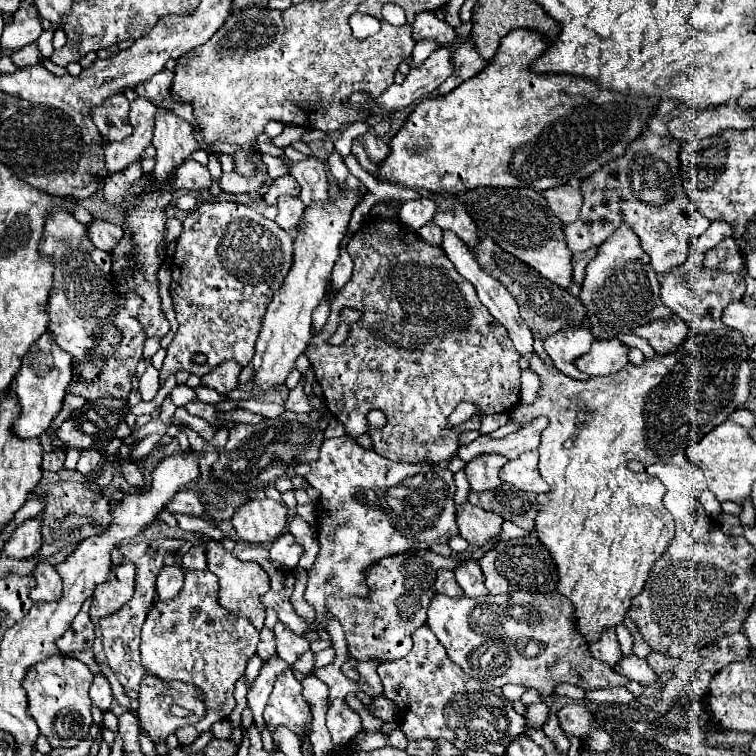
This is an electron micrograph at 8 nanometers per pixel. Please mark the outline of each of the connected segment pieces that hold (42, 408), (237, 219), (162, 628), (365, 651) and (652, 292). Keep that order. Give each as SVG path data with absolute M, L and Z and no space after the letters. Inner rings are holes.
M44 334L22 358L22 368L16 374L16 394L22 406L22 414L18 422L14 422L14 432L20 438L42 436L52 420L60 414L62 402L66 396L66 388L72 382L72 356L66 356L62 348L52 340L52 334Z
M208 202L196 206L184 218L184 232L176 242L170 264L170 296L180 326L176 338L166 350L164 366L160 370L160 386L170 374L176 374L180 370L186 370L194 376L204 376L220 366L224 360L236 360L240 366L248 366L250 356L254 356L254 340L258 338L262 312L266 312L266 304L270 304L274 292L282 288L282 280L292 268L292 254L292 236L284 232L274 220L264 218L254 208L236 202ZM196 352L208 356L208 362L204 366L192 364L192 356Z
M208 570L186 572L184 588L176 596L176 600L168 600L166 604L158 602L148 612L144 626L142 626L142 642L140 642L140 656L142 656L142 662L146 664L148 672L154 676L160 676L164 680L176 678L176 680L192 682L194 686L198 686L204 692L204 698L208 704L208 714L202 722L198 722L196 726L182 726L176 730L180 744L192 744L204 730L210 730L210 726L216 720L228 718L232 714L232 710L236 706L234 684L244 674L248 658L256 652L256 644L258 644L258 630L250 624L250 620L246 620L242 616L234 616L218 604L218 580Z
M410 550L378 560L366 568L368 596L330 596L326 606L340 620L350 656L372 660L376 664L392 662L406 656L412 648L412 634L426 622L426 610L436 594L436 570L452 570L458 560L440 556L432 550Z
M622 224L598 248L596 258L586 266L586 278L580 290L580 300L586 308L592 334L600 340L610 340L614 336L612 330L632 332L640 324L672 316L670 308L662 304L658 288L660 286L650 258L640 248L636 234L626 224Z

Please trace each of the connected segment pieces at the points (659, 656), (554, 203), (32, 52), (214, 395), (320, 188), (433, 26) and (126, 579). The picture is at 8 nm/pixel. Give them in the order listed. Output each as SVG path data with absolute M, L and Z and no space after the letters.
M650 650L650 654L648 654L646 660L648 660L650 668L652 668L656 674L672 672L672 670L676 668L676 664L678 664L676 658L668 658L668 656L664 656L662 652L652 652L652 650Z
M562 184L562 186L550 188L550 190L544 192L544 198L546 198L548 206L552 208L552 212L564 224L570 224L570 222L578 220L580 208L582 208L582 194L580 194L580 190L576 186Z
M36 41L24 46L11 56L12 61L19 68L27 68L37 64L42 64L43 55L40 53Z
M196 386L196 388L194 388L194 392L196 392L196 398L198 398L198 400L202 400L202 402L216 404L216 402L226 400L224 396L220 396L218 392L214 392L212 388L206 388L206 386Z
M306 158L302 162L290 160L290 174L298 180L302 192L300 200L308 208L314 200L324 200L328 196L328 176L326 166L318 158Z
M422 12L414 20L414 40L432 38L438 40L442 46L448 46L452 40L456 40L454 28L450 28L446 22L440 22L434 12Z
M124 562L110 572L106 582L96 586L94 596L92 596L92 606L90 606L90 616L94 620L102 616L110 616L132 598L134 574L136 574L134 564Z

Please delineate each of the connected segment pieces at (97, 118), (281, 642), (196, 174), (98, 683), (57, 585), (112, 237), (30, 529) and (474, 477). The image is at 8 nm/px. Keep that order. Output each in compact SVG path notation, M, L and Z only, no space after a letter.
M120 94L92 108L92 122L108 140L122 140L126 134L130 134L128 112L130 112L130 104L126 96Z
M282 622L274 626L274 636L276 636L276 652L288 664L294 664L310 648L310 642L304 636L290 632L290 628L286 628L286 624Z
M186 160L176 172L176 186L188 190L208 190L212 186L212 176L206 166L196 160Z
M94 676L94 684L90 686L90 698L92 698L92 704L98 706L104 714L110 710L114 696L112 696L110 684L104 676Z
M38 562L32 572L32 578L36 580L36 588L30 592L30 598L34 602L38 602L38 600L50 602L62 594L62 578L58 576L58 572L52 564Z
M94 218L88 226L88 236L90 240L96 244L96 248L100 250L106 250L110 252L114 248L114 244L122 238L122 228L108 222L108 220L100 220L100 218Z
M36 516L16 528L14 536L4 546L4 556L14 560L26 560L26 558L32 558L40 546L42 546L40 520Z
M486 454L478 456L472 462L466 464L466 476L470 482L472 492L488 492L502 486L500 470L506 464L504 456L498 454Z

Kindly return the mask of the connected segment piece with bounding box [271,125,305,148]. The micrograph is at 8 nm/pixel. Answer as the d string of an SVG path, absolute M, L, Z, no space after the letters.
M286 125L281 135L271 138L271 144L280 148L291 146L292 143L301 139L304 132L305 129L303 127Z

